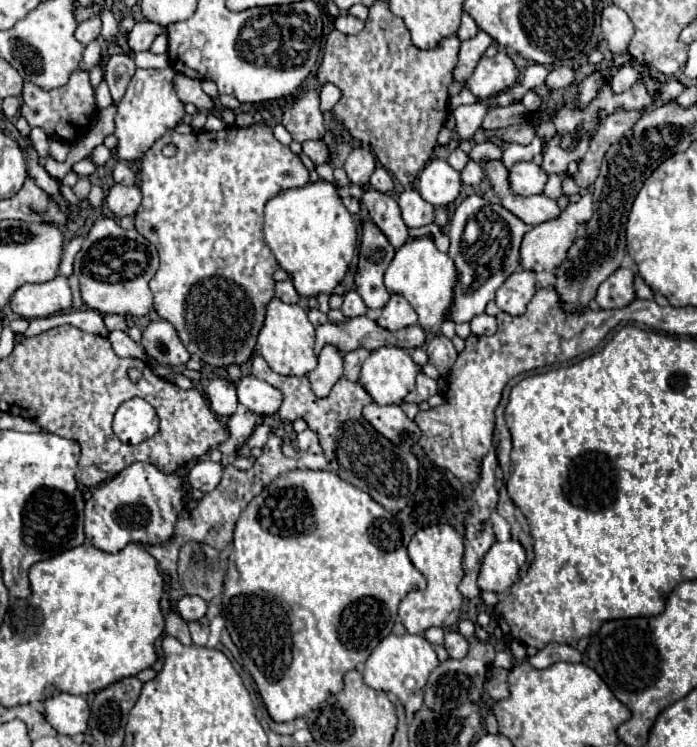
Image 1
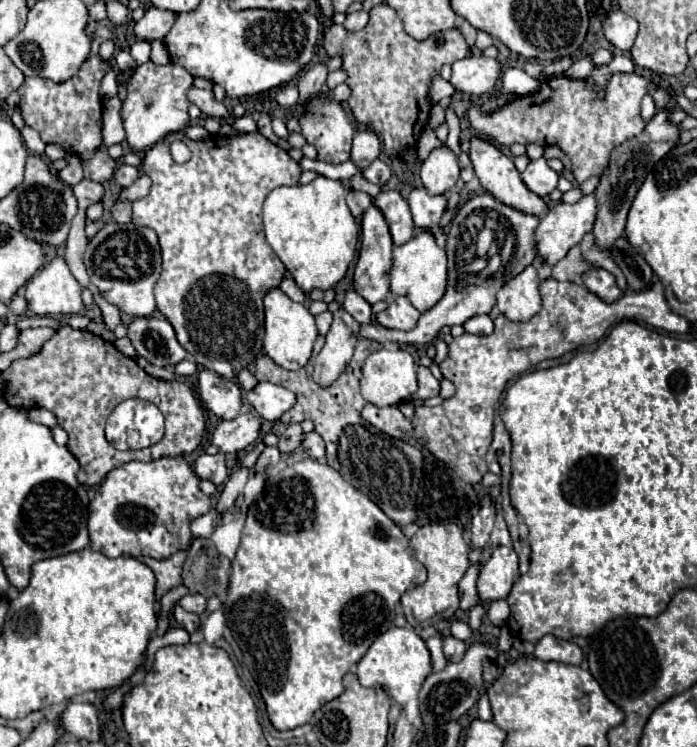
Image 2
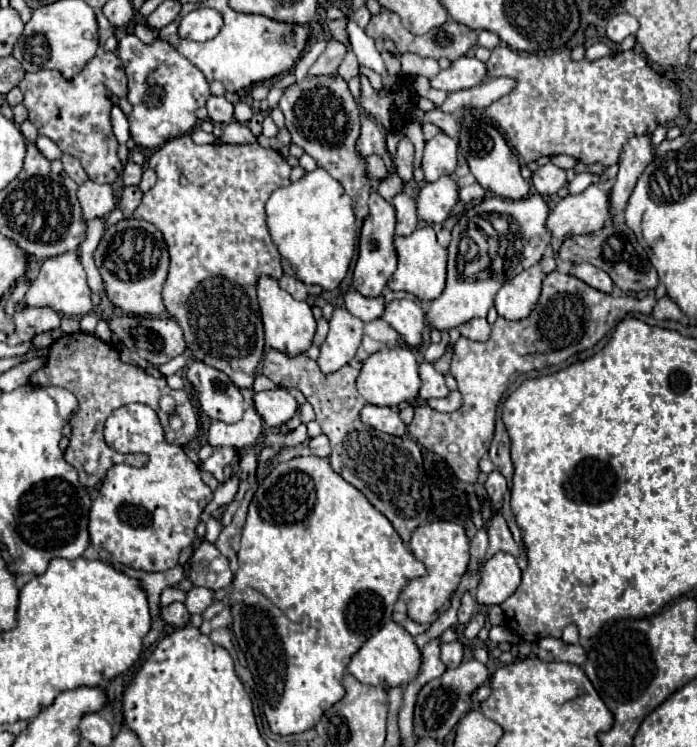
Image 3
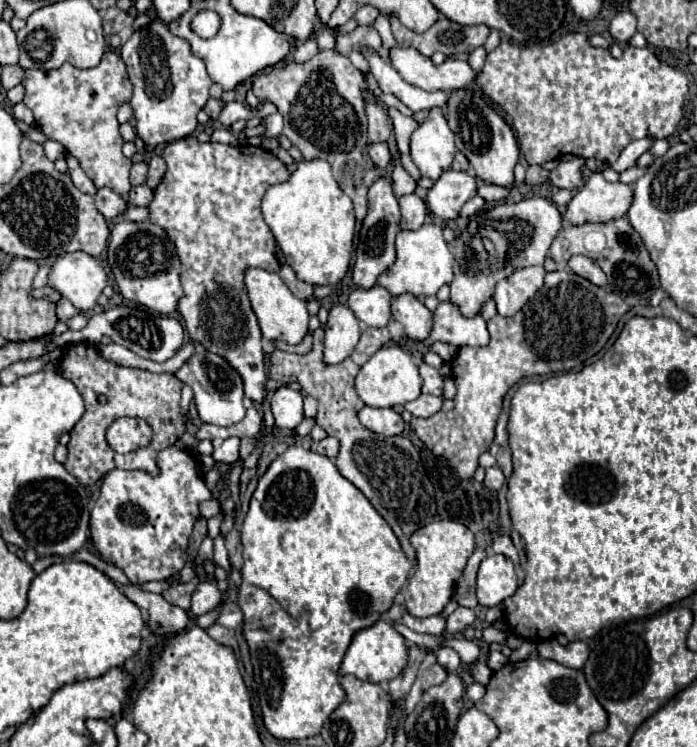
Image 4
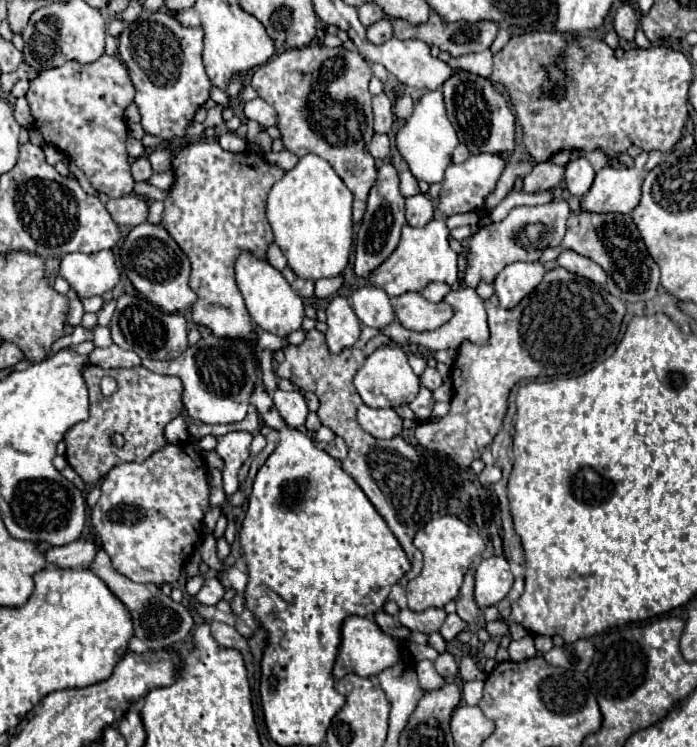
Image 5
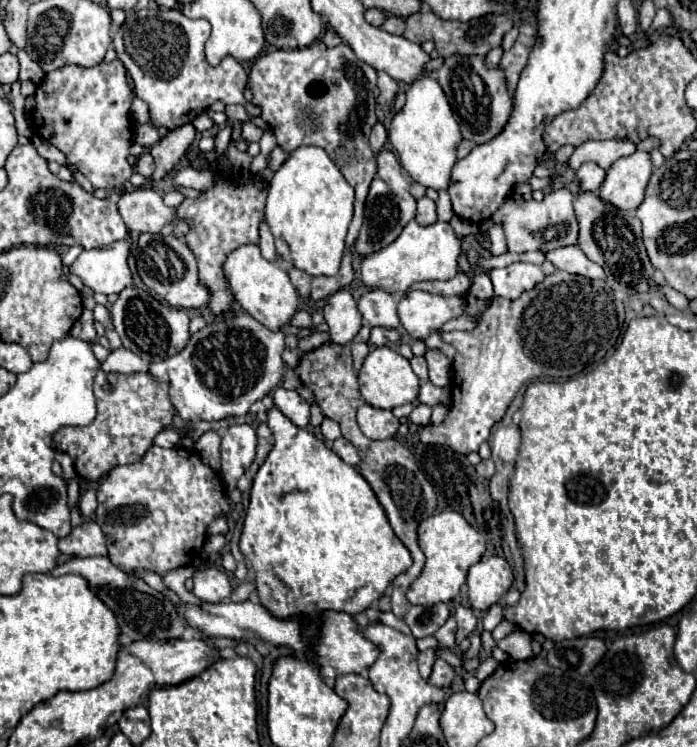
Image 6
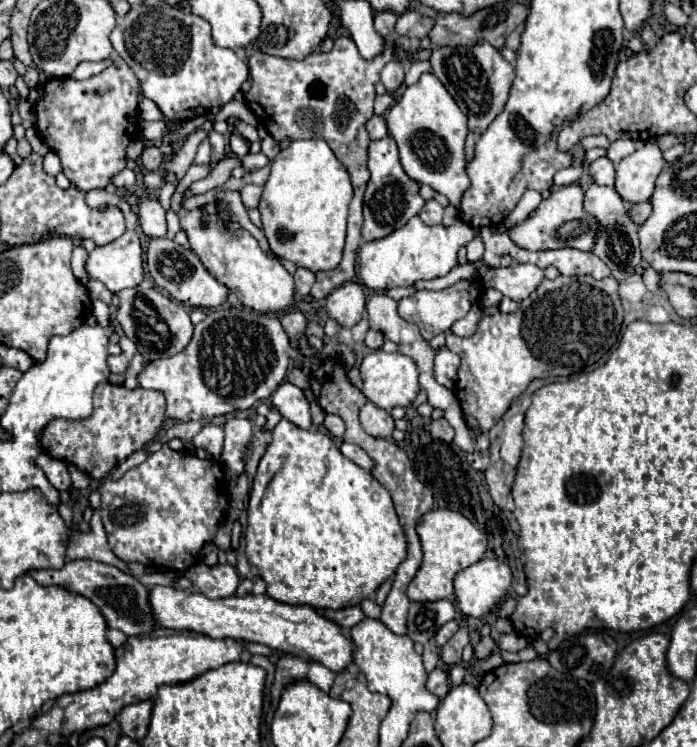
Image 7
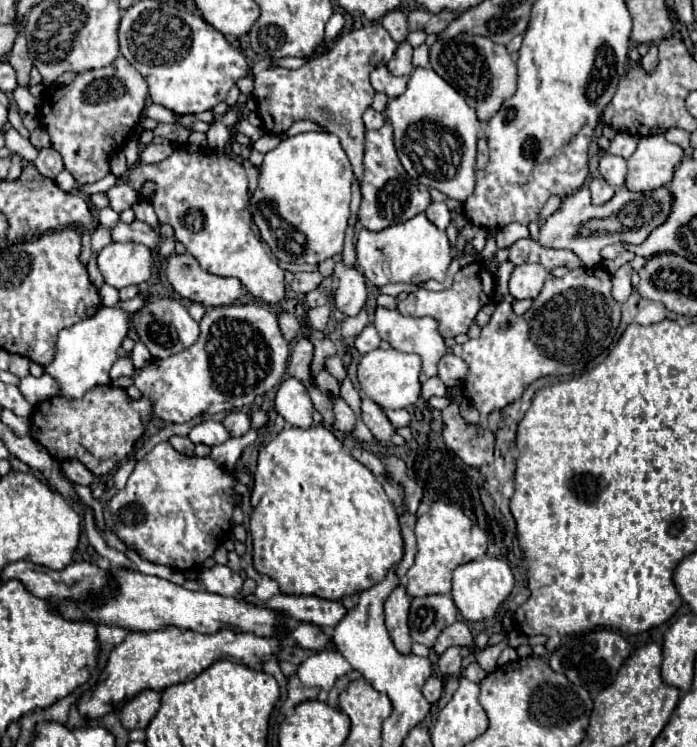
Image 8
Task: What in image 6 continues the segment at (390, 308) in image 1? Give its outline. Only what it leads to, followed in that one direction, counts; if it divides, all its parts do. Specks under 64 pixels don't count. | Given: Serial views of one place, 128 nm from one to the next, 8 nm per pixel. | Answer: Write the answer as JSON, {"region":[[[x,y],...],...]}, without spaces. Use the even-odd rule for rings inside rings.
{"region":[[[410,290],[398,302],[398,316],[404,330],[414,340],[424,340],[432,332],[440,330],[444,322],[460,318],[464,314],[460,296],[442,298],[436,294]]]}

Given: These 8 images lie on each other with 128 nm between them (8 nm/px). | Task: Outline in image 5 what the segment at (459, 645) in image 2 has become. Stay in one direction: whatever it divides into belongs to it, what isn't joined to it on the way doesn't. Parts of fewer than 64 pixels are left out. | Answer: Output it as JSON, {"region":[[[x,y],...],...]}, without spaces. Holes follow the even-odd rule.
{"region":[[[442,652],[438,658],[436,658],[436,670],[444,676],[444,678],[454,678],[458,674],[458,662],[456,658],[450,654],[450,652]]]}

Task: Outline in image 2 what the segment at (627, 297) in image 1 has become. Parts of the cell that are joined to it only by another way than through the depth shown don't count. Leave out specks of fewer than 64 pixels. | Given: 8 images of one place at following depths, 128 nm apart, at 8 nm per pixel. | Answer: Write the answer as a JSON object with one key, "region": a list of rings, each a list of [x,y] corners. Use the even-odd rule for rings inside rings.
{"region":[[[596,268],[596,270],[584,272],[582,280],[584,280],[584,286],[588,290],[592,290],[592,294],[602,298],[604,302],[616,302],[624,294],[616,284],[614,274],[610,274],[604,268]]]}

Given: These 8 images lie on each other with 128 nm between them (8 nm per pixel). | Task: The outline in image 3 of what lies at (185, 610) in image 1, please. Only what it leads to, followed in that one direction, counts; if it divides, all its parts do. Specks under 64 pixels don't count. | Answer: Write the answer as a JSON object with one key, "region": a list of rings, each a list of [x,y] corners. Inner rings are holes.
{"region":[[[192,588],[184,600],[184,606],[190,614],[202,614],[212,604],[212,590],[208,588]]]}

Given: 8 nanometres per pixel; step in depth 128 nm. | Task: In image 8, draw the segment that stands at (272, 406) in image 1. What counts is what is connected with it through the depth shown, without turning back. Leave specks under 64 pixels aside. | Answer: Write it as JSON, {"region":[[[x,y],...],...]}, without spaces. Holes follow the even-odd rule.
{"region":[[[288,378],[280,384],[274,400],[276,412],[290,424],[298,428],[310,428],[312,426],[312,402],[302,386],[300,380]]]}

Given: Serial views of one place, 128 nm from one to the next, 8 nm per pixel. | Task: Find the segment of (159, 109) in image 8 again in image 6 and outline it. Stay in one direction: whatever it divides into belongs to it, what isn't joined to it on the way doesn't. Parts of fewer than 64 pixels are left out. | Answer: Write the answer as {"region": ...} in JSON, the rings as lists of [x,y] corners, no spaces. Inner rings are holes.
{"region":[[[135,97],[131,108],[130,108],[130,117],[135,125],[148,124],[150,118],[148,118],[148,106],[144,100]]]}

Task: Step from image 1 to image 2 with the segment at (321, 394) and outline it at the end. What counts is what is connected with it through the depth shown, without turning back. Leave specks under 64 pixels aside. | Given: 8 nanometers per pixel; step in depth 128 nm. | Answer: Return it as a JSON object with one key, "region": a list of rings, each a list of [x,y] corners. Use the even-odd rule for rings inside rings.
{"region":[[[336,310],[334,322],[326,334],[326,344],[320,354],[314,358],[314,382],[328,388],[352,360],[356,346],[358,322],[344,310]]]}

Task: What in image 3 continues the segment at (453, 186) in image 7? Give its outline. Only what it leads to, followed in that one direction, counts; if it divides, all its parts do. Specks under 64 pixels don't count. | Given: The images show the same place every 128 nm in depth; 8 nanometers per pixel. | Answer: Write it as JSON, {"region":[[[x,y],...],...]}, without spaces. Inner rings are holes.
{"region":[[[444,132],[428,140],[424,148],[424,158],[422,158],[424,180],[436,182],[442,176],[452,176],[456,170],[456,152],[458,152],[456,142]]]}

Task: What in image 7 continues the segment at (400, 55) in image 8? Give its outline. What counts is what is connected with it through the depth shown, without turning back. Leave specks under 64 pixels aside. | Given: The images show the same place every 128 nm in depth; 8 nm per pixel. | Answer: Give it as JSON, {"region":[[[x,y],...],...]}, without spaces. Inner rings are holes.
{"region":[[[390,60],[380,72],[380,82],[386,86],[388,94],[396,94],[396,90],[404,84],[404,66],[398,60]]]}

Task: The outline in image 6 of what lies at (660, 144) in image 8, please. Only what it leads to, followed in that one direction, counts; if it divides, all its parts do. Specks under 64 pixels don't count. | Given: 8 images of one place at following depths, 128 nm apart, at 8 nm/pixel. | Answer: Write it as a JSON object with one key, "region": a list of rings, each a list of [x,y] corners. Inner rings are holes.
{"region":[[[634,152],[632,156],[616,160],[608,168],[598,194],[604,202],[614,204],[620,210],[636,210],[644,200],[650,174],[650,156],[646,152]]]}

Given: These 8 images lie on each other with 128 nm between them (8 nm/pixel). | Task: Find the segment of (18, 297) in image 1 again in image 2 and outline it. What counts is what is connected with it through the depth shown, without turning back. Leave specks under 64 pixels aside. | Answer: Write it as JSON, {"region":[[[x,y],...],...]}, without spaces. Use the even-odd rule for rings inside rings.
{"region":[[[54,258],[34,278],[30,278],[24,298],[28,302],[28,310],[36,316],[70,316],[84,308],[80,284],[72,276],[64,258]]]}

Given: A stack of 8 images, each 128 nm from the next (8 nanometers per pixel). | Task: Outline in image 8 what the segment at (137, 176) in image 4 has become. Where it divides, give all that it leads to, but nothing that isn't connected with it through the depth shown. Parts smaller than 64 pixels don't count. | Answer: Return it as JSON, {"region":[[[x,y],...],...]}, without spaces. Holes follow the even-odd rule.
{"region":[[[148,144],[142,154],[140,154],[140,164],[156,164],[168,158],[174,152],[172,146],[162,146],[162,144]]]}

